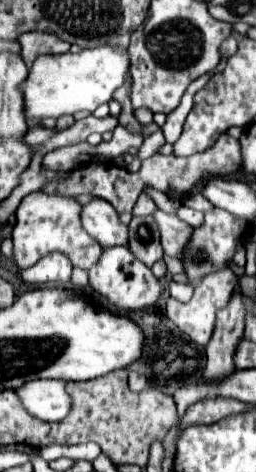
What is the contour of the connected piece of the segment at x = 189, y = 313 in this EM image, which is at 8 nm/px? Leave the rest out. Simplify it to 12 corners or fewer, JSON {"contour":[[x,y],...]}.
{"contour":[[231,268],[205,276],[189,302],[167,300],[169,318],[207,346],[217,312],[239,278]]}

